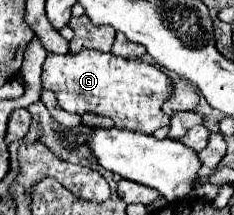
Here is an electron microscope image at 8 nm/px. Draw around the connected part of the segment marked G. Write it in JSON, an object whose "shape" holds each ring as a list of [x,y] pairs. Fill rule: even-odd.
{"shape":[[[96,50],[48,54],[42,68],[42,86],[54,92],[60,108],[66,112],[94,112],[110,116],[118,128],[152,134],[154,130],[170,124],[170,118],[162,112],[162,104],[174,94],[174,80],[158,66],[142,60],[126,60]]]}

